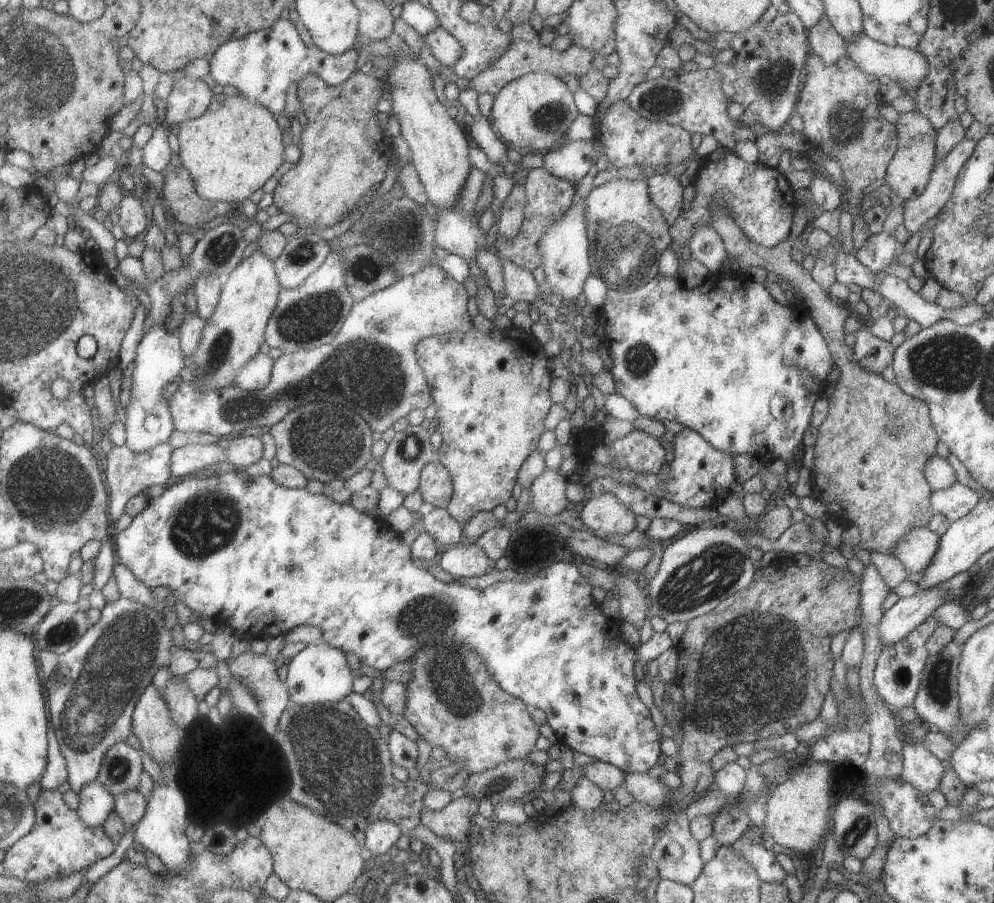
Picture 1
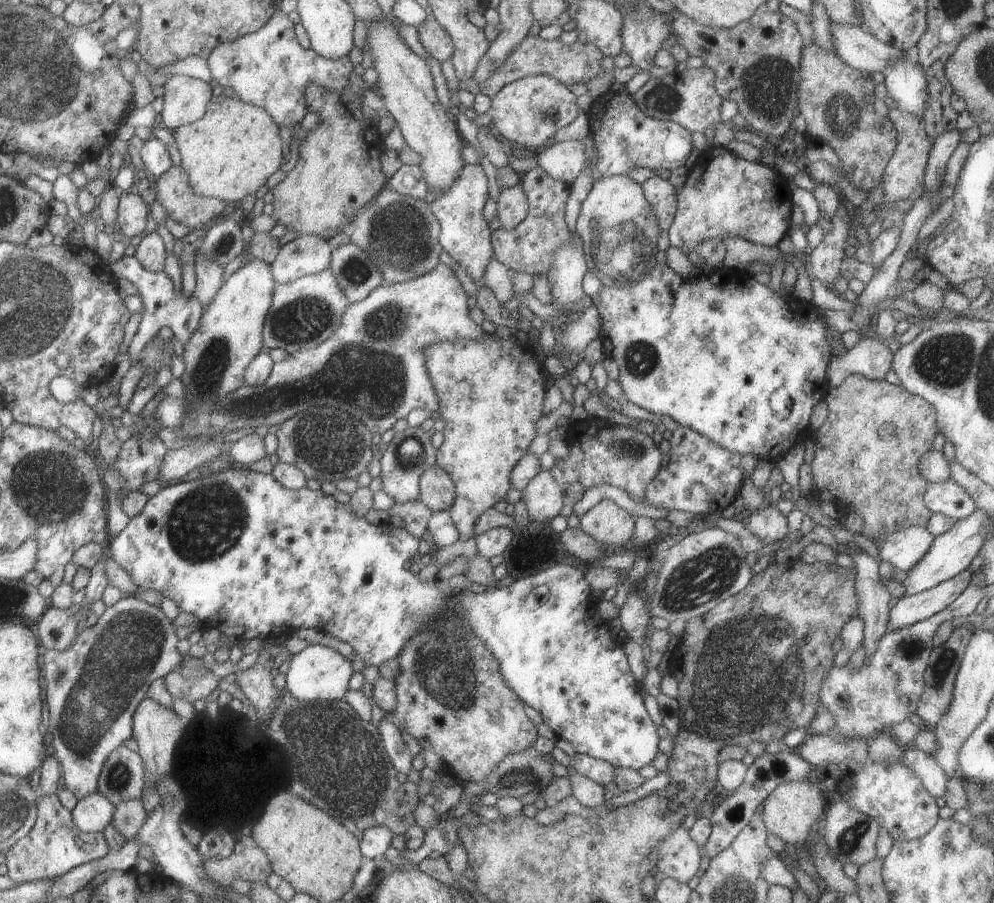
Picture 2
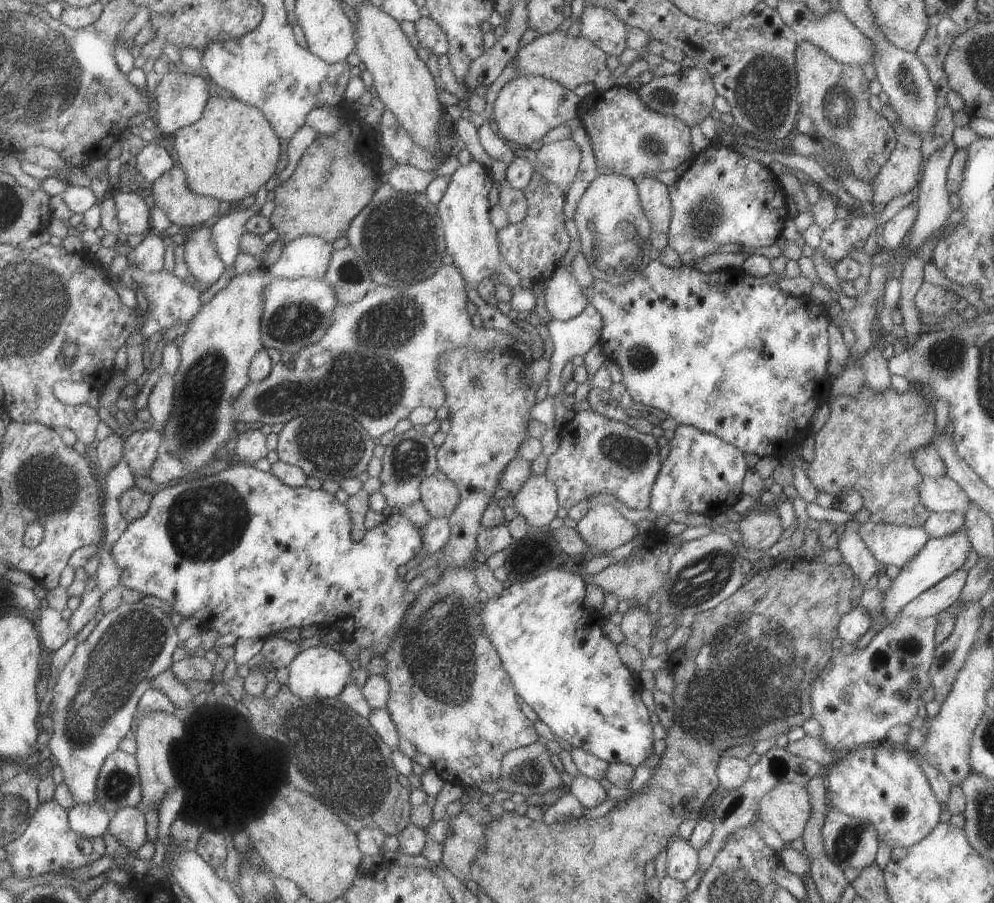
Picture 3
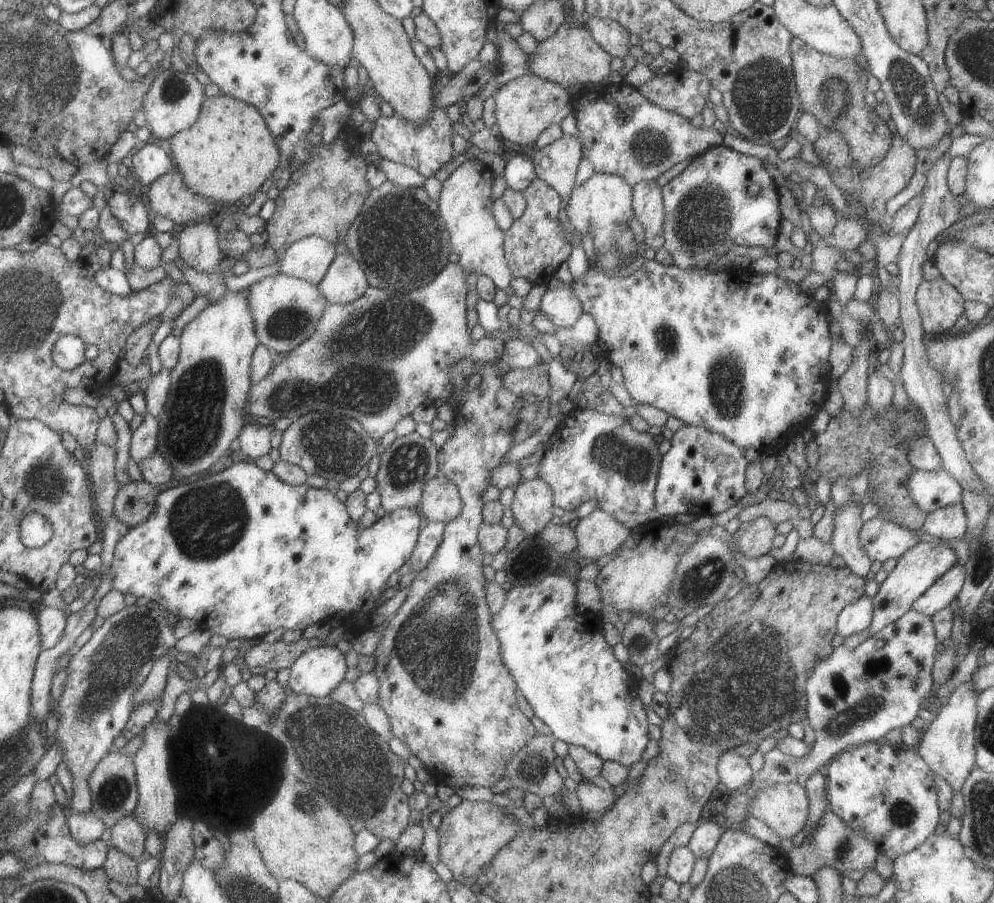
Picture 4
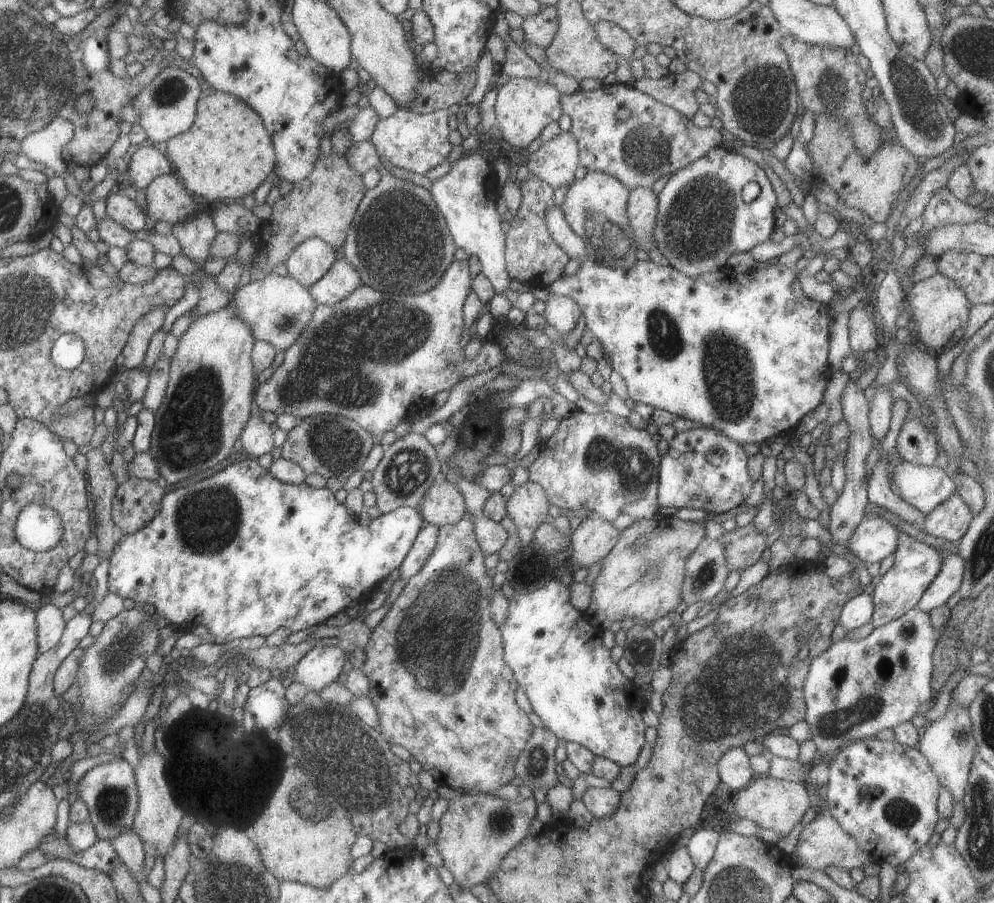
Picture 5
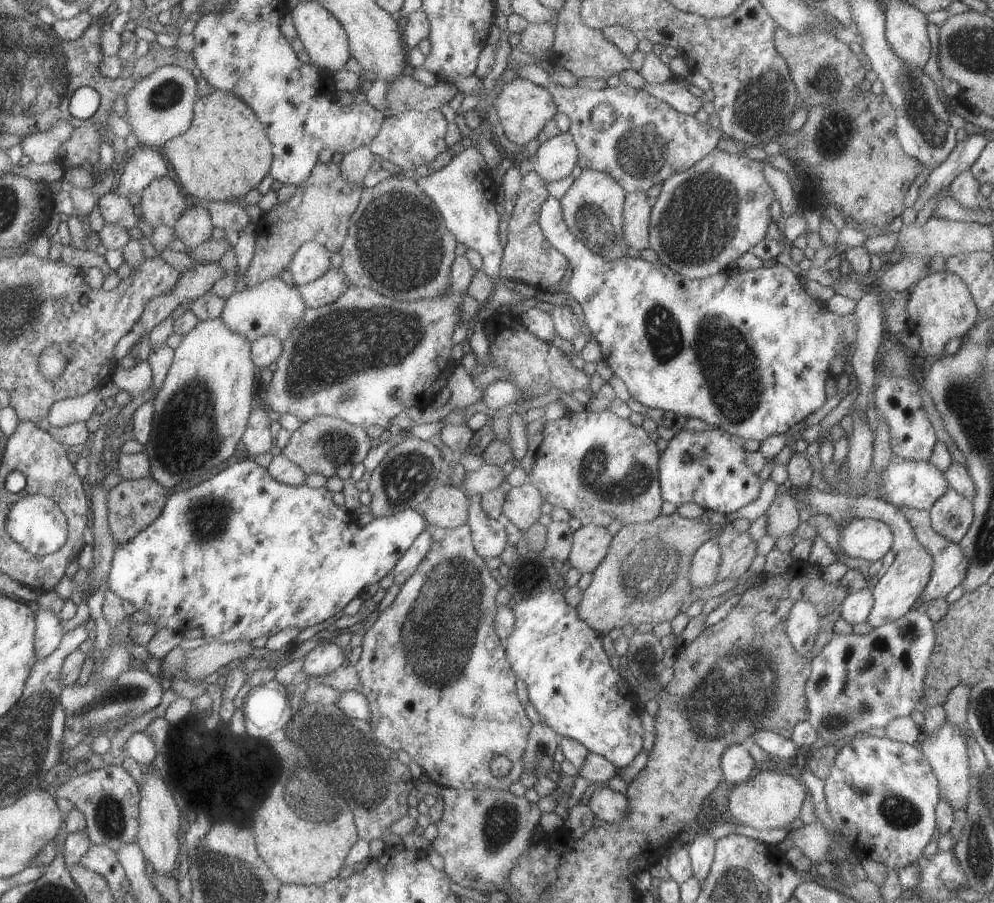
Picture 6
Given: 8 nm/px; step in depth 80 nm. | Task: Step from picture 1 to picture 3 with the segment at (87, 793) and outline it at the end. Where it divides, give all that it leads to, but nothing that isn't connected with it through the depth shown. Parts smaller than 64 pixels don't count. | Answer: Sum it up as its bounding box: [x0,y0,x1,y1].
[67,800,110,838]

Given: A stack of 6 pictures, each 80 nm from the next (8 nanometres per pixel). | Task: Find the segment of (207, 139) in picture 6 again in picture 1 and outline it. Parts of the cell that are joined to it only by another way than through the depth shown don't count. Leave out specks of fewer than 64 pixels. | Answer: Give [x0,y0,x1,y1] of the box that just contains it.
[175,92,285,203]

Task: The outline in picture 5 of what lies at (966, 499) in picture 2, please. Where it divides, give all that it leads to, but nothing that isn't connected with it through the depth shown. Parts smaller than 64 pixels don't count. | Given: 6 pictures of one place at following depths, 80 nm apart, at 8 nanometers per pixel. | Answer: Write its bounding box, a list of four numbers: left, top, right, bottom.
[888,460,956,514]

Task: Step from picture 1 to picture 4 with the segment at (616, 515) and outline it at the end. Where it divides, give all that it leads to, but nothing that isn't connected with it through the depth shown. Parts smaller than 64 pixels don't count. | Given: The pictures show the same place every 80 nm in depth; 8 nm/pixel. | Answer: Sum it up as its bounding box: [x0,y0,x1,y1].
[576,509,629,562]

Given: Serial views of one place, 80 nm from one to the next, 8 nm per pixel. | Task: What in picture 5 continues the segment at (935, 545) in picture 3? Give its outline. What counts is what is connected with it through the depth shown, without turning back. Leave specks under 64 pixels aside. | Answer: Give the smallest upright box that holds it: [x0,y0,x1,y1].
[870,531,941,628]

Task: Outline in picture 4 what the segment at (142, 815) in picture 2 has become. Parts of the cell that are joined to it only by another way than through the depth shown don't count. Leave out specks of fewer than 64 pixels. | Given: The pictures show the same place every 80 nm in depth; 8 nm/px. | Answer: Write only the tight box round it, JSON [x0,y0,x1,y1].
[106,814,145,864]

